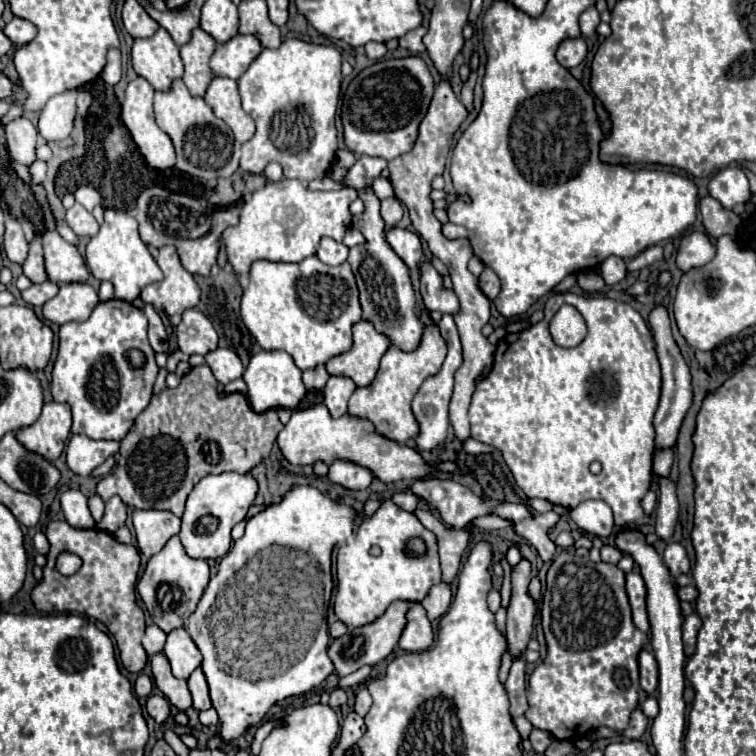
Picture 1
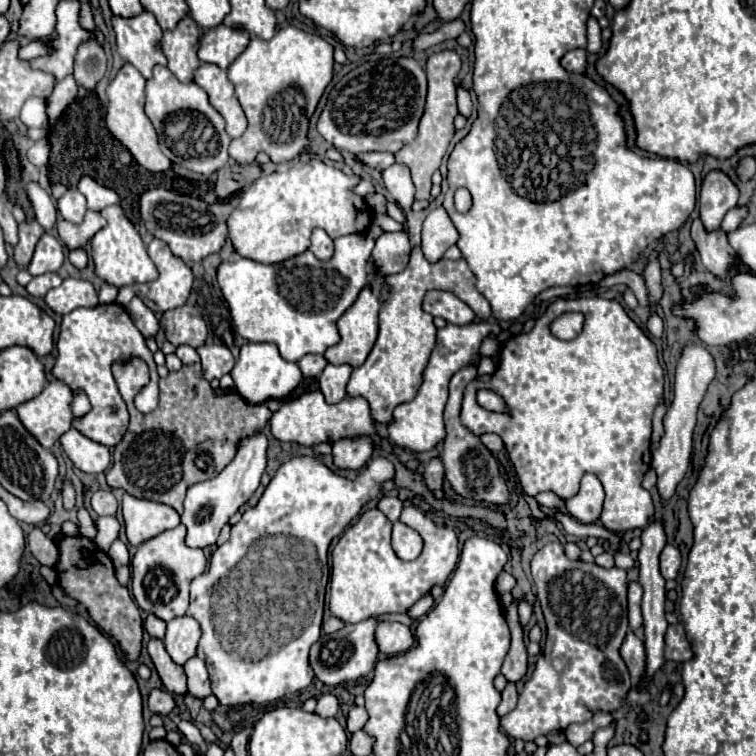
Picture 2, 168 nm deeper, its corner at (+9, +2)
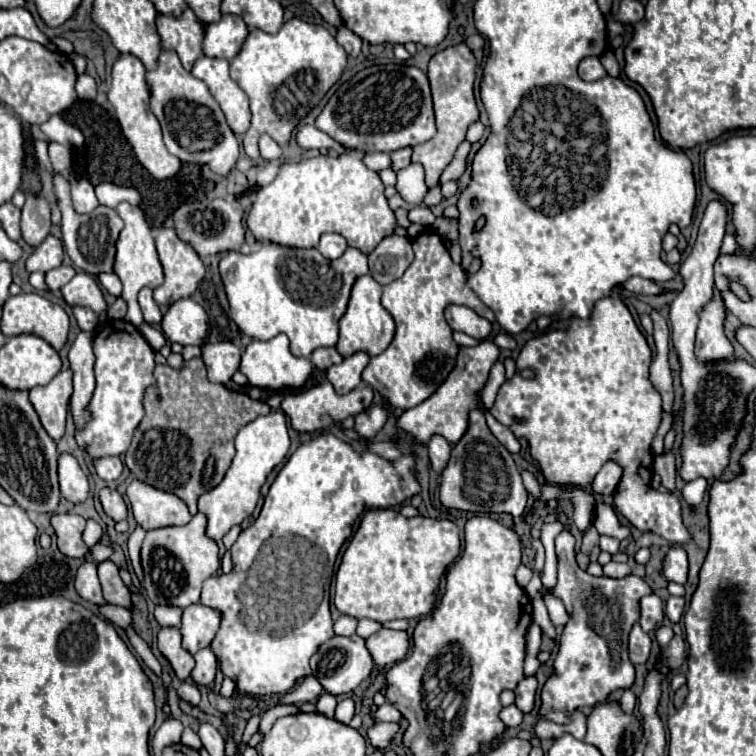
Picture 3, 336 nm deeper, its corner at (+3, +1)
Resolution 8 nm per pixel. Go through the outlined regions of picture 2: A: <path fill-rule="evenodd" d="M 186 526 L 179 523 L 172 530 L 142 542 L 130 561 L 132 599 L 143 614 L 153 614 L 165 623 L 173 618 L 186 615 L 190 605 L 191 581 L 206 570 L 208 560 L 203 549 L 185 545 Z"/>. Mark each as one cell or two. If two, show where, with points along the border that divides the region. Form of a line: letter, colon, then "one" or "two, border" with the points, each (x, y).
A: one

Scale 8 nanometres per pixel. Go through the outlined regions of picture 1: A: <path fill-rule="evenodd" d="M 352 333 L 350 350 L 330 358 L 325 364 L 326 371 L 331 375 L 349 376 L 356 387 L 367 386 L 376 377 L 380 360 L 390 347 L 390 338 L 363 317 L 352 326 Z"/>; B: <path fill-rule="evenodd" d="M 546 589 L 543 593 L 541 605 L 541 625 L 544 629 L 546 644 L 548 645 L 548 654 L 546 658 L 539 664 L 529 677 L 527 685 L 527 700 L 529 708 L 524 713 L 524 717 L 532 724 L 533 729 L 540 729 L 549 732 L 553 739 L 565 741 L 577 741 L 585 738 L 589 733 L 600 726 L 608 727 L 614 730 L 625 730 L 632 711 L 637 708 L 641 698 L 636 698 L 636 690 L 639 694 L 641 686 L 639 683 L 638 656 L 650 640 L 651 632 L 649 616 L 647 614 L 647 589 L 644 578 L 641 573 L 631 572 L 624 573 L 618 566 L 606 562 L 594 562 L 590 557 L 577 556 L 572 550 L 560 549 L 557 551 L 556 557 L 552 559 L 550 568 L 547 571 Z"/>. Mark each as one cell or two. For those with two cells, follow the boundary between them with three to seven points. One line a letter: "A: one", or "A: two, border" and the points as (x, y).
A: one
B: two, border (625, 574), (624, 586), (632, 621), (640, 630), (648, 635)

